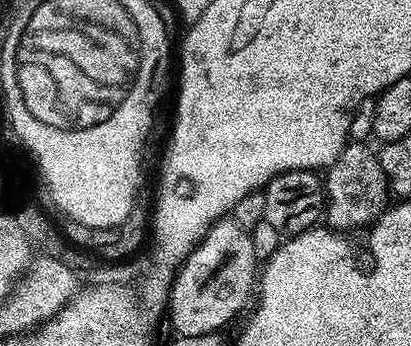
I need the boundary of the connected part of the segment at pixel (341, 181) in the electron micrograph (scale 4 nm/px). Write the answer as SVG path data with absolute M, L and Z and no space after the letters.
M346 143L345 148L335 158L335 162L329 165L323 176L324 195L327 197L327 220L328 227L334 230L349 230L345 228L361 228L372 225L373 221L385 211L391 200L389 180L383 174L380 155L373 152L365 144Z

